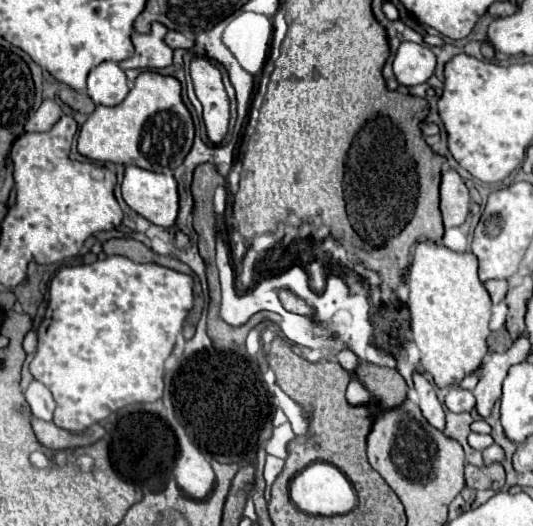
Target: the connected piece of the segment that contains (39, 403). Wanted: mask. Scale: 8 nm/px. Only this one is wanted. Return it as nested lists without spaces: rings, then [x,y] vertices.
[[[33,380],[29,384],[29,388],[25,390],[25,398],[31,406],[31,412],[35,418],[41,418],[41,420],[47,420],[51,422],[53,420],[53,412],[55,412],[55,400],[49,392],[47,386],[43,386],[41,382]]]

